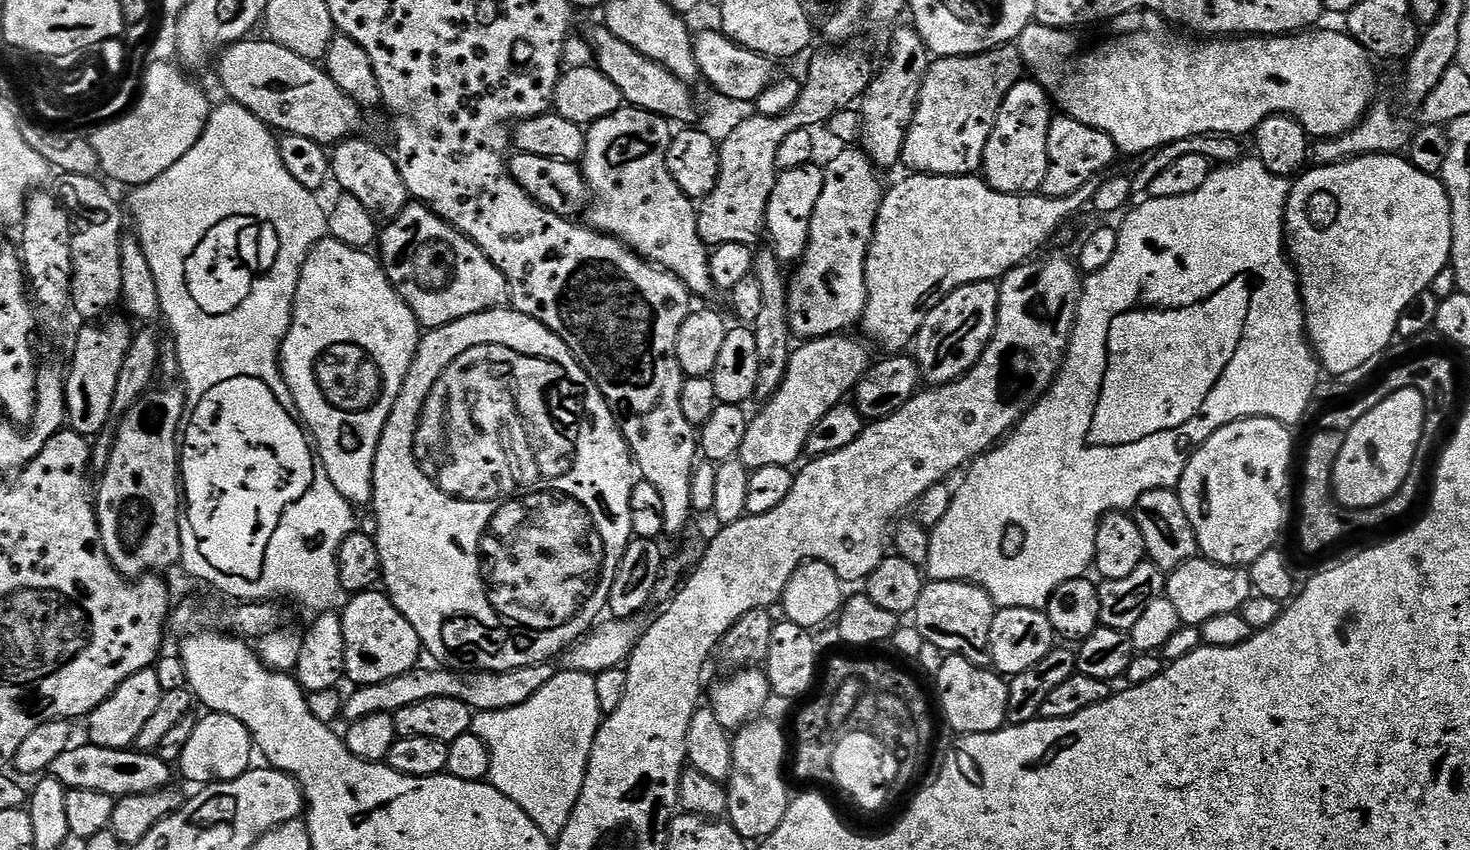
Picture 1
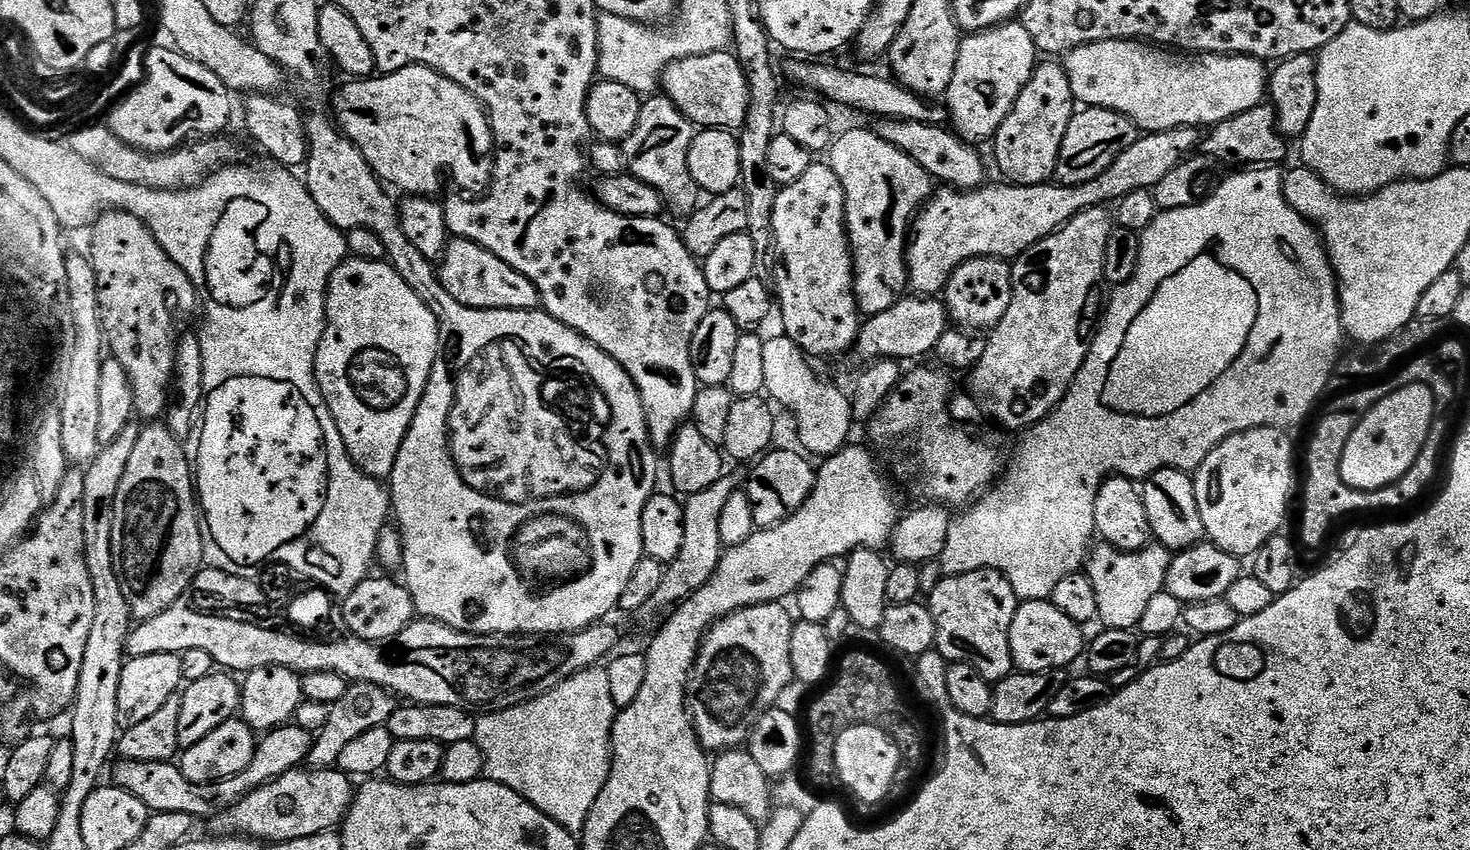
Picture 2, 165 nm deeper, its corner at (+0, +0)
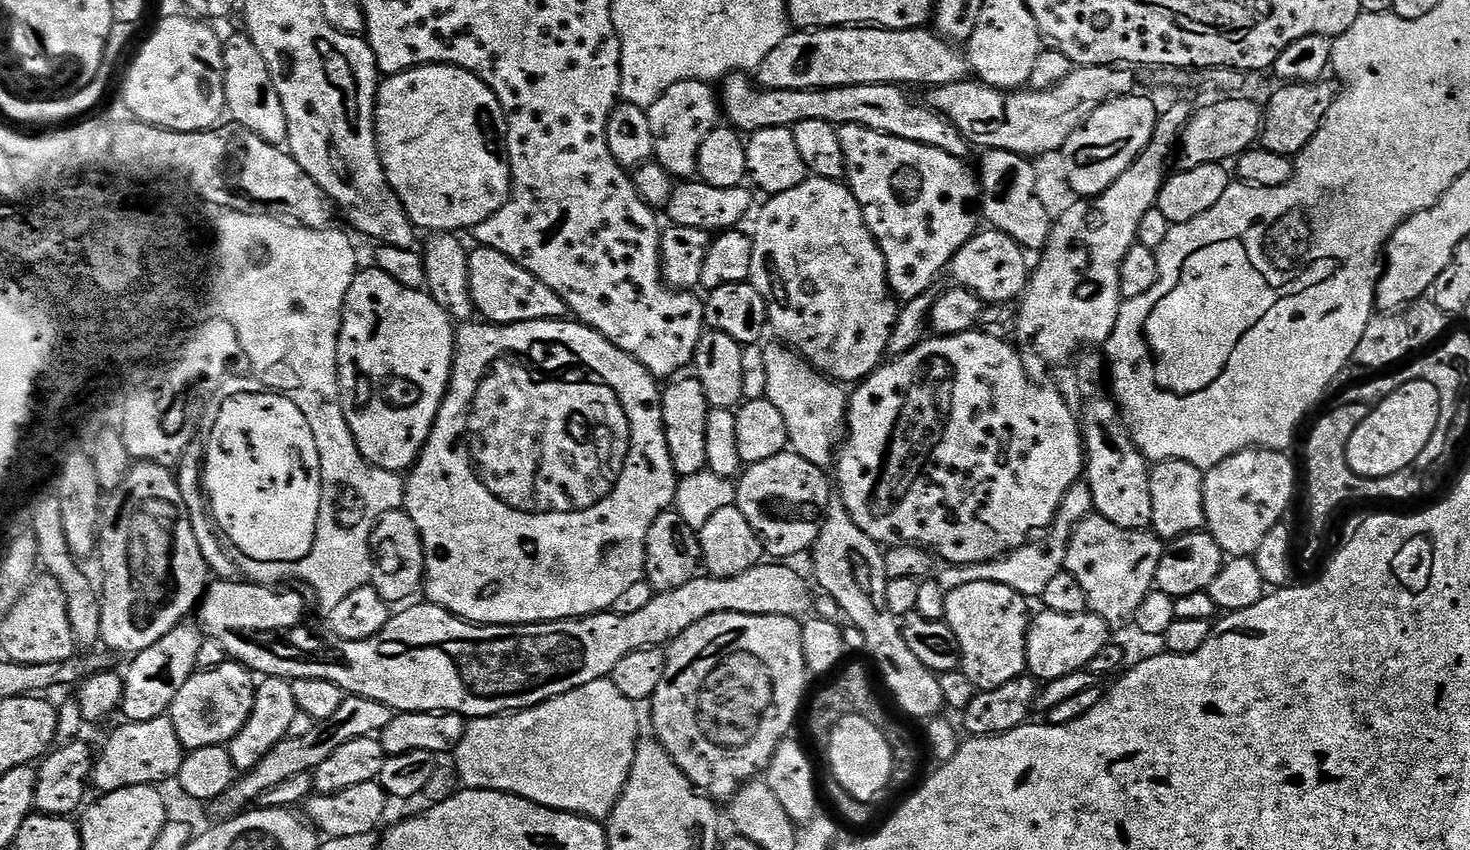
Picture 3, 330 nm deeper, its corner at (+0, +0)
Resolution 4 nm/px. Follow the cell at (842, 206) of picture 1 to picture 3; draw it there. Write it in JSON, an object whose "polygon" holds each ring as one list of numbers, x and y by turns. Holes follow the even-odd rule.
{"polygon":[[842,124,838,128,840,141,842,142,842,154,846,158,846,170,848,171,846,183,851,188,854,198,860,204,860,209,864,215,866,226,870,234,878,242,878,246,884,255,886,270,888,271,888,286,892,290,893,297,897,301,907,302,918,298,922,293,929,291,933,286,932,283,940,276,940,271,947,269,952,263,952,259,958,254,958,250,967,240,976,235,982,224,982,197,977,177,970,169,964,165,965,161,959,156,952,156,948,152,943,152,937,148,931,148,918,142,906,142,902,138,887,136,881,132,870,130,866,126,854,126,853,124]]}

